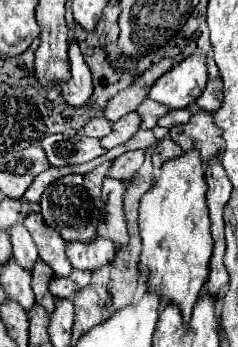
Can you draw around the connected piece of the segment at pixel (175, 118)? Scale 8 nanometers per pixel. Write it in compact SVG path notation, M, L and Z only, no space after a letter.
M186 108L186 110L170 110L166 116L162 116L162 120L158 120L160 126L166 126L166 128L174 128L178 124L186 124L186 120L190 120L192 116L192 110Z

